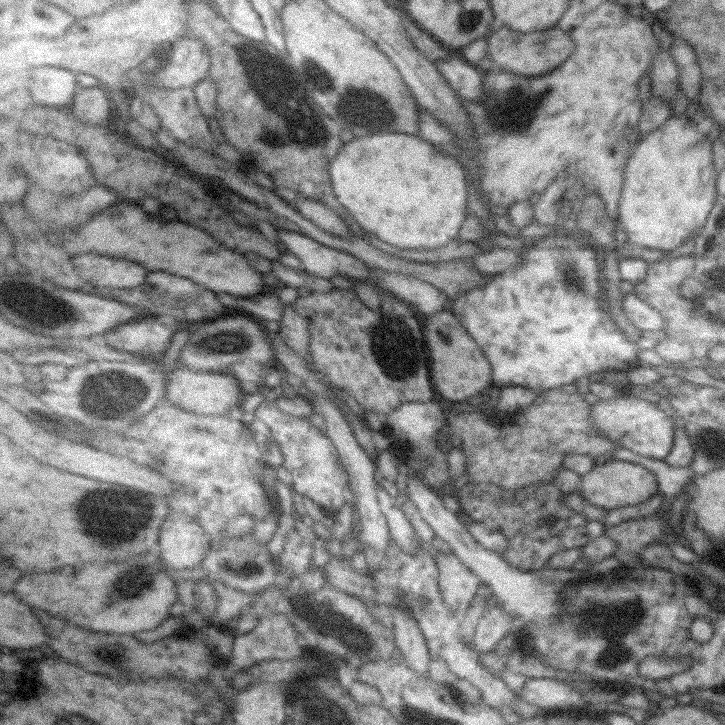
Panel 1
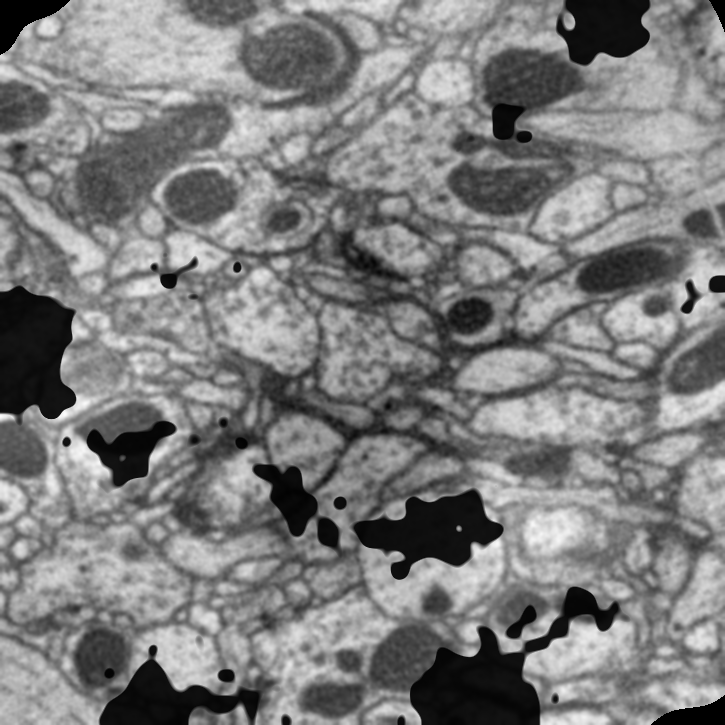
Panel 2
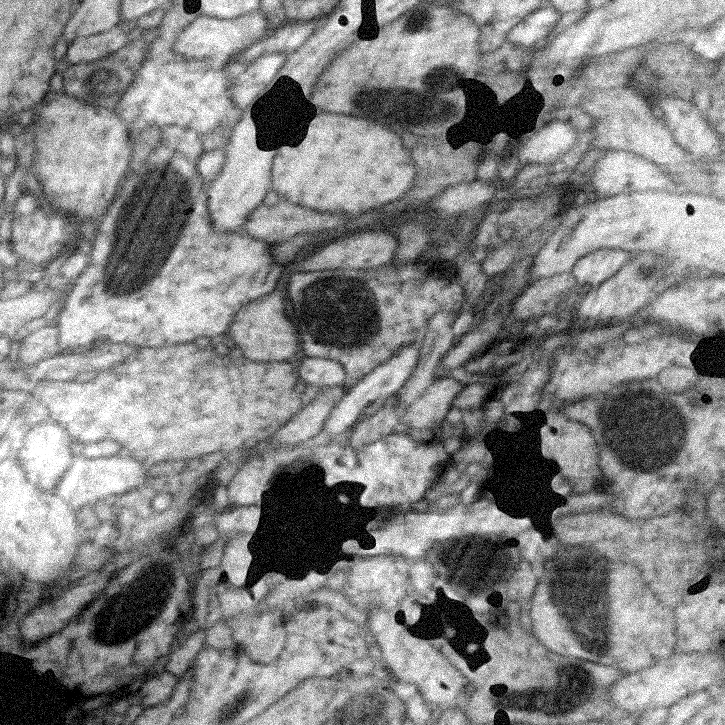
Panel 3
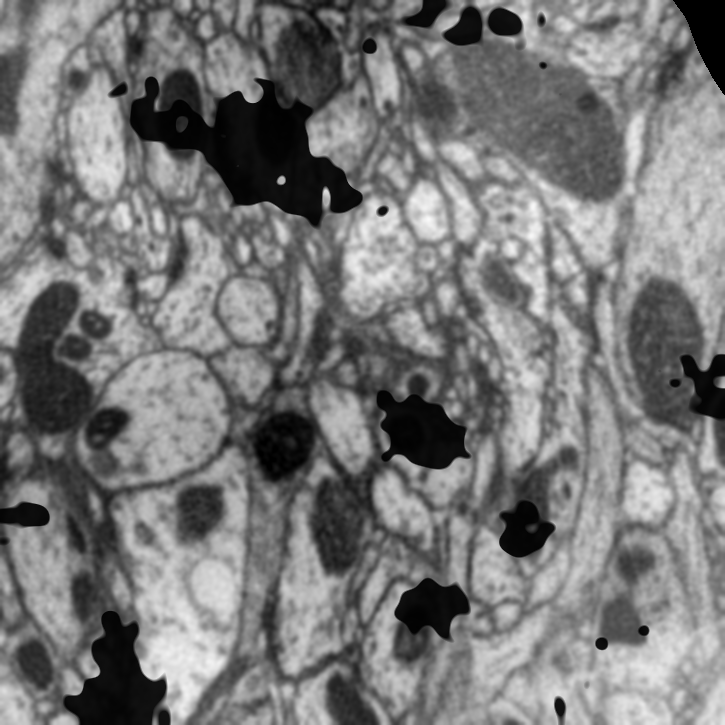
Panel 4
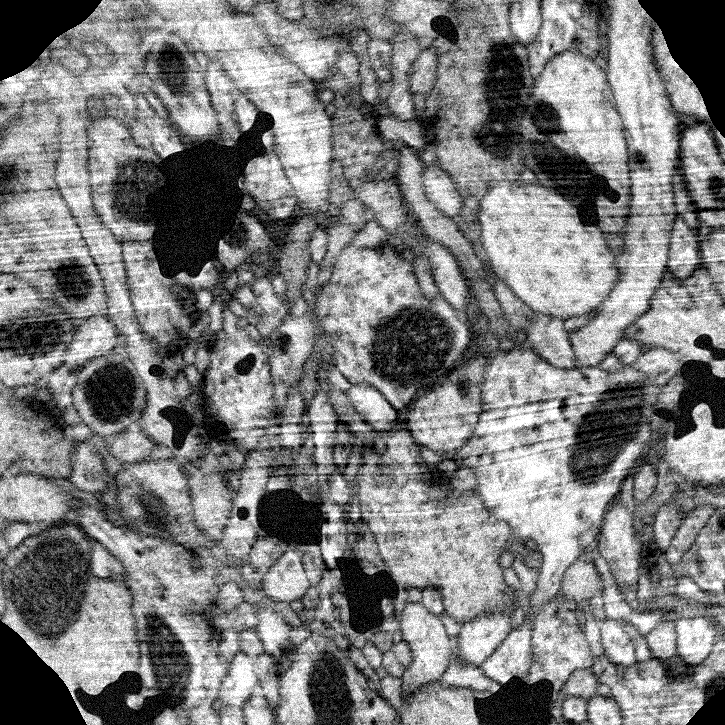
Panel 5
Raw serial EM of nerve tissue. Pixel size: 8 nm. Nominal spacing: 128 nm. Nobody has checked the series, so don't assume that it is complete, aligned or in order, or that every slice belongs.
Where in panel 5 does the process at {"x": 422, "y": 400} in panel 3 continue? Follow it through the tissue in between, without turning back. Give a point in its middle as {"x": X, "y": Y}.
{"x": 277, "y": 310}

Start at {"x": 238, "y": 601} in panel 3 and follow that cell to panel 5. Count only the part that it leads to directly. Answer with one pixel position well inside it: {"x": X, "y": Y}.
{"x": 273, "y": 632}

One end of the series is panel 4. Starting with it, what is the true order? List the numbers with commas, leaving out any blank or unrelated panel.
4, 2, 1, 5, 3

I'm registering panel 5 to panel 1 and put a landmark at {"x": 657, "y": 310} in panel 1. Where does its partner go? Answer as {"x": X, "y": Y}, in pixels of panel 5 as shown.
{"x": 626, "y": 524}

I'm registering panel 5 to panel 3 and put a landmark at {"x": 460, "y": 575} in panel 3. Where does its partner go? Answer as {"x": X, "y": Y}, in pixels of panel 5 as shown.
{"x": 112, "y": 414}

